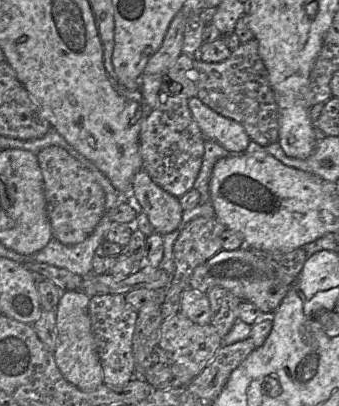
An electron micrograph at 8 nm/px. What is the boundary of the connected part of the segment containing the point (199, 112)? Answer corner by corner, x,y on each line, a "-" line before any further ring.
197,97
188,99
188,106
206,139
217,142
229,152
246,151
251,139
242,125
213,111

